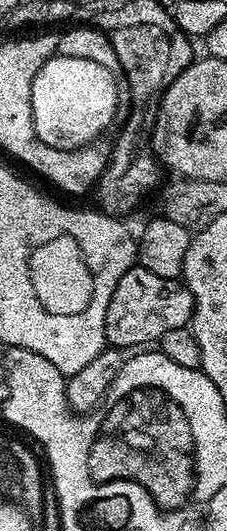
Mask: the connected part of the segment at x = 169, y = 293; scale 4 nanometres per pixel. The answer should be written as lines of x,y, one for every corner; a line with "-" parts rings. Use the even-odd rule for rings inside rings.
140,263
135,264
124,275
124,279
116,283
116,291
112,291
106,312
107,346
123,351
149,346
146,345
149,341
150,344
156,343
168,335
168,331
187,328
193,313
194,300
185,283
172,277
152,275
152,271

